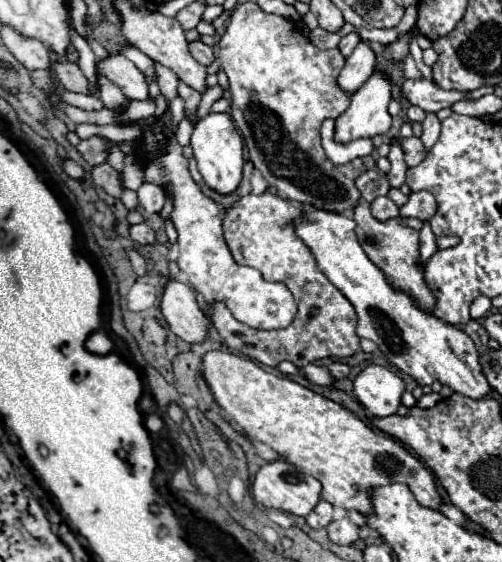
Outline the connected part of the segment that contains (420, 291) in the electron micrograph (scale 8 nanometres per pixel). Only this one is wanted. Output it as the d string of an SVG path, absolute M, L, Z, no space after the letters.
M363 199L359 201L359 207L355 207L353 213L355 213L353 219L357 223L355 233L359 237L359 243L361 243L363 251L367 253L367 257L385 273L389 285L395 291L407 293L419 309L423 309L427 313L433 313L433 309L435 309L435 293L427 287L425 265L419 261L419 233L415 229L403 227L397 219L389 219L387 223L379 223L371 215L369 203L365 203Z

